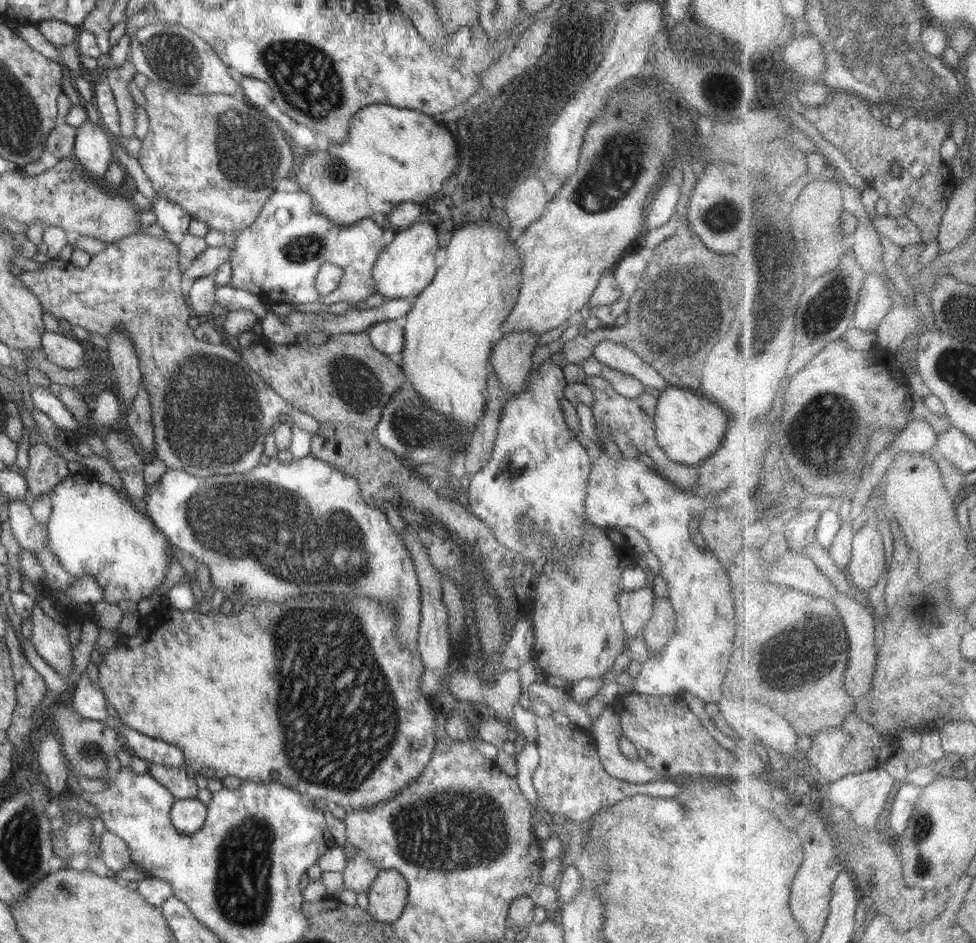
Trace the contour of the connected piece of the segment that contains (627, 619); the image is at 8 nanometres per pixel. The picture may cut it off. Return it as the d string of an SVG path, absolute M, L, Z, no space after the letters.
M644 587L633 591L623 591L618 595L621 621L626 639L641 637L644 624L653 615L653 590Z

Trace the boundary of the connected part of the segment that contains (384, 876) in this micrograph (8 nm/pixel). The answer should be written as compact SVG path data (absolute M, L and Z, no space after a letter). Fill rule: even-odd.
M395 868L379 870L376 880L367 890L370 901L367 912L380 923L398 920L406 907L409 887L407 880Z

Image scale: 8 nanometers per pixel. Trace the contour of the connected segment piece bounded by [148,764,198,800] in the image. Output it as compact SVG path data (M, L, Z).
M155 764L150 766L148 772L168 788L176 799L197 798L198 786L194 779L188 776L188 772L185 769Z

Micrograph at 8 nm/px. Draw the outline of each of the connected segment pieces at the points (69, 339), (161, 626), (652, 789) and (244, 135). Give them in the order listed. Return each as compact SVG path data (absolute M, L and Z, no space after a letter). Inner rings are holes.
M44 331L41 338L42 350L50 362L65 369L77 369L84 363L86 349L72 335Z
M296 592L286 601L247 601L238 614L221 613L218 611L201 613L196 609L178 610L161 607L148 616L148 638L146 628L140 628L132 637L121 637L116 648L104 650L104 657L98 664L98 686L104 696L114 707L122 722L130 728L164 742L178 746L184 752L186 765L207 779L223 780L226 776L263 783L279 782L290 789L296 790L303 798L313 801L325 799L330 806L341 806L349 813L354 809L372 810L378 803L388 801L398 791L408 787L420 773L426 770L433 750L438 745L436 736L436 719L438 711L432 699L426 698L420 690L420 675L425 667L418 650L406 650L396 638L396 610L392 604L378 602L374 598L366 598L360 594L302 594Z
M552 716L536 717L538 737L535 740L539 760L532 774L532 782L537 792L539 808L551 816L563 814L574 823L588 821L600 809L616 802L643 794L652 797L674 798L682 792L682 785L674 779L663 779L650 783L632 783L610 776L598 756L593 735L576 724L558 725Z
M149 82L144 86L144 98L146 98L145 110L148 114L150 130L142 140L142 148L138 152L138 162L152 182L152 186L156 194L166 197L166 199L180 205L184 208L192 219L201 220L210 226L210 229L220 231L227 238L238 236L242 230L249 228L260 214L260 209L268 201L268 197L276 190L274 182L278 178L286 178L286 174L294 174L294 162L290 162L290 158L294 158L294 154L290 154L290 142L286 142L286 134L282 134L282 130L278 130L278 126L274 126L274 122L270 122L270 118L266 118L266 114L262 114L262 110L256 110L246 100L241 97L233 97L226 94L174 94L170 90L166 90L156 82Z

